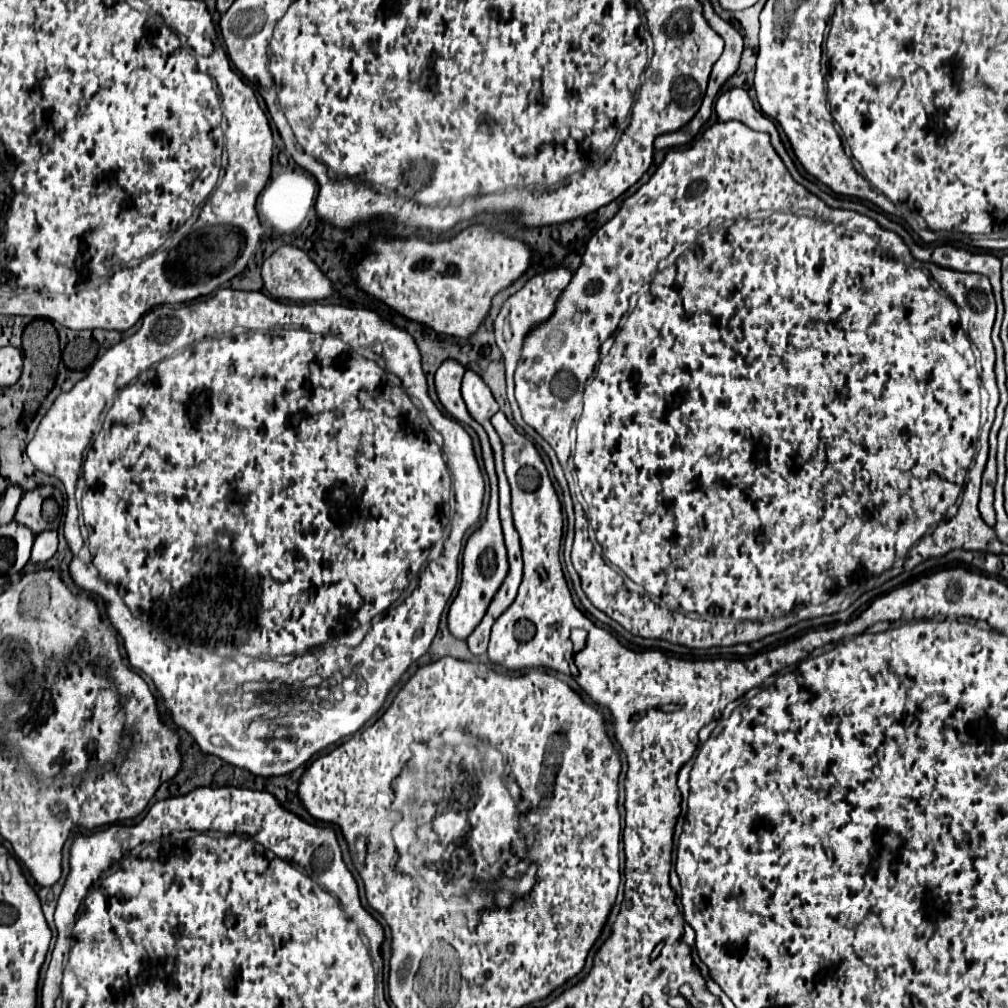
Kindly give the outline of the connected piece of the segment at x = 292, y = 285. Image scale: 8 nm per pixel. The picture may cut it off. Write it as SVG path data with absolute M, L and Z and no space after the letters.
M293 245L279 247L271 257L263 261L261 267L263 287L275 299L291 299L291 301L317 301L333 293L331 281L321 273L321 269L309 259L309 255Z

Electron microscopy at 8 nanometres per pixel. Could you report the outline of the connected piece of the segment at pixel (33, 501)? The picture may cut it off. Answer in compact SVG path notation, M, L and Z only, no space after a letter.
M35 487L31 491L25 491L15 513L15 521L29 527L33 533L51 529L51 523L45 521L41 515L41 505L51 495L51 491L53 491L51 487Z

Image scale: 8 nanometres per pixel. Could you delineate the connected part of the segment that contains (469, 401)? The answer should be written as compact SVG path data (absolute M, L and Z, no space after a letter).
M467 371L465 377L463 377L463 389L461 389L461 393L463 393L463 399L465 399L469 415L479 425L483 425L485 431L495 431L489 421L499 411L499 405L497 405L495 397L491 395L489 387L483 383L483 379L477 373Z

